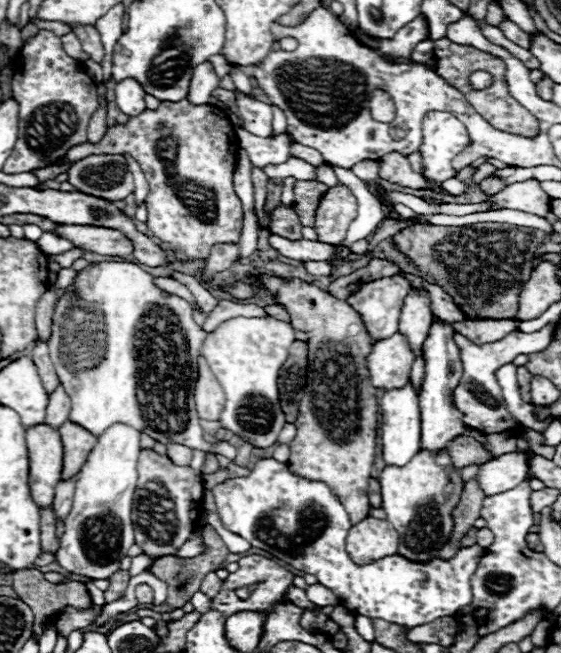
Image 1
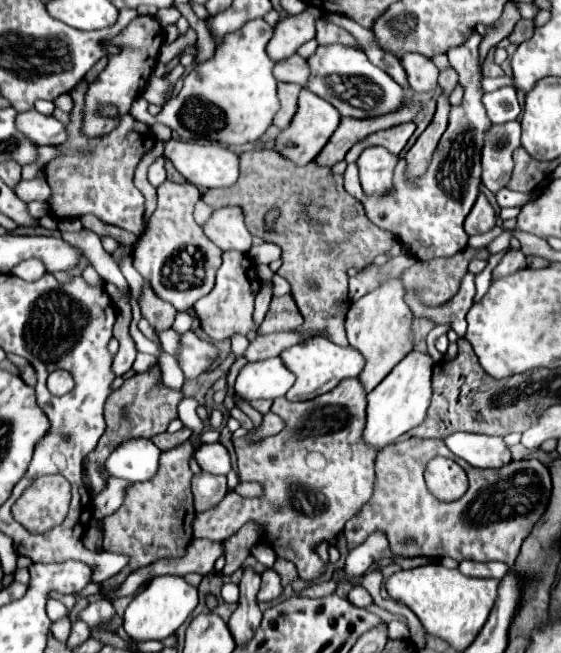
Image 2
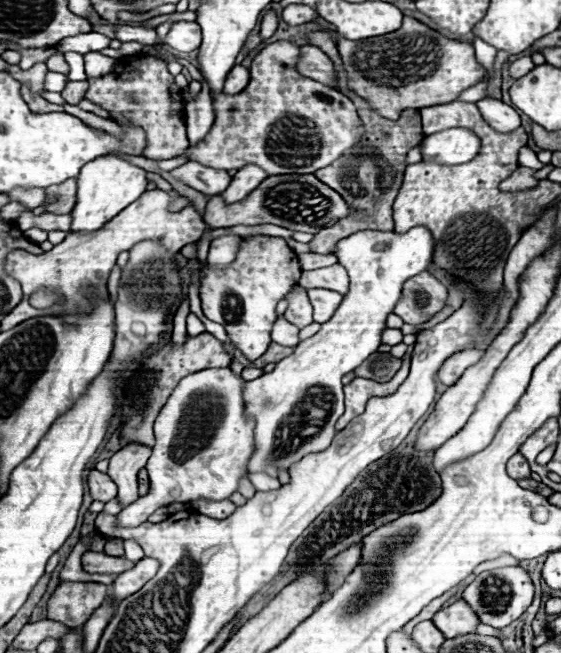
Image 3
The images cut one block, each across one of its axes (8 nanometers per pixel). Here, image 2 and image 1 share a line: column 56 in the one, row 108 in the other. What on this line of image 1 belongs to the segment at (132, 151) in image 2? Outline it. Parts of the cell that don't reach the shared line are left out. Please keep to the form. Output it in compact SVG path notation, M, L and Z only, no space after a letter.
M182 98L182 102L162 102L160 108L156 110L146 108L142 114L130 116L126 124L116 124L108 128L102 140L96 144L84 142L72 146L66 152L66 158L60 158L56 164L76 162L92 154L116 154L116 152L130 154L144 170L150 184L150 192L146 196L146 208L148 208L148 228L152 230L152 234L168 242L174 252L180 252L176 254L178 260L200 260L200 258L206 260L210 248L216 242L238 244L242 234L244 210L242 210L242 202L234 192L234 182L232 182L238 150L240 146L238 146L234 126L220 108L210 104L194 106L192 102L188 102L188 98L186 100Z

